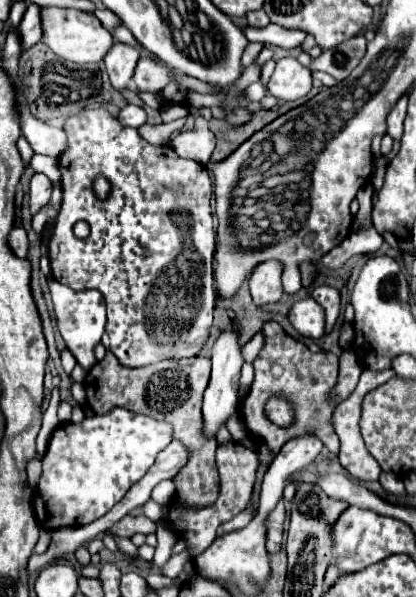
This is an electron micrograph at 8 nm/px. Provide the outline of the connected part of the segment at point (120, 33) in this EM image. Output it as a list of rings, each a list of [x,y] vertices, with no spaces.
[[[119,25],[119,27],[115,27],[113,31],[111,31],[111,35],[113,35],[113,39],[115,41],[121,41],[121,43],[127,43],[127,45],[131,45],[131,47],[137,47],[143,55],[147,55],[147,51],[133,39],[133,35],[131,35],[131,31],[125,27],[125,25]]]

